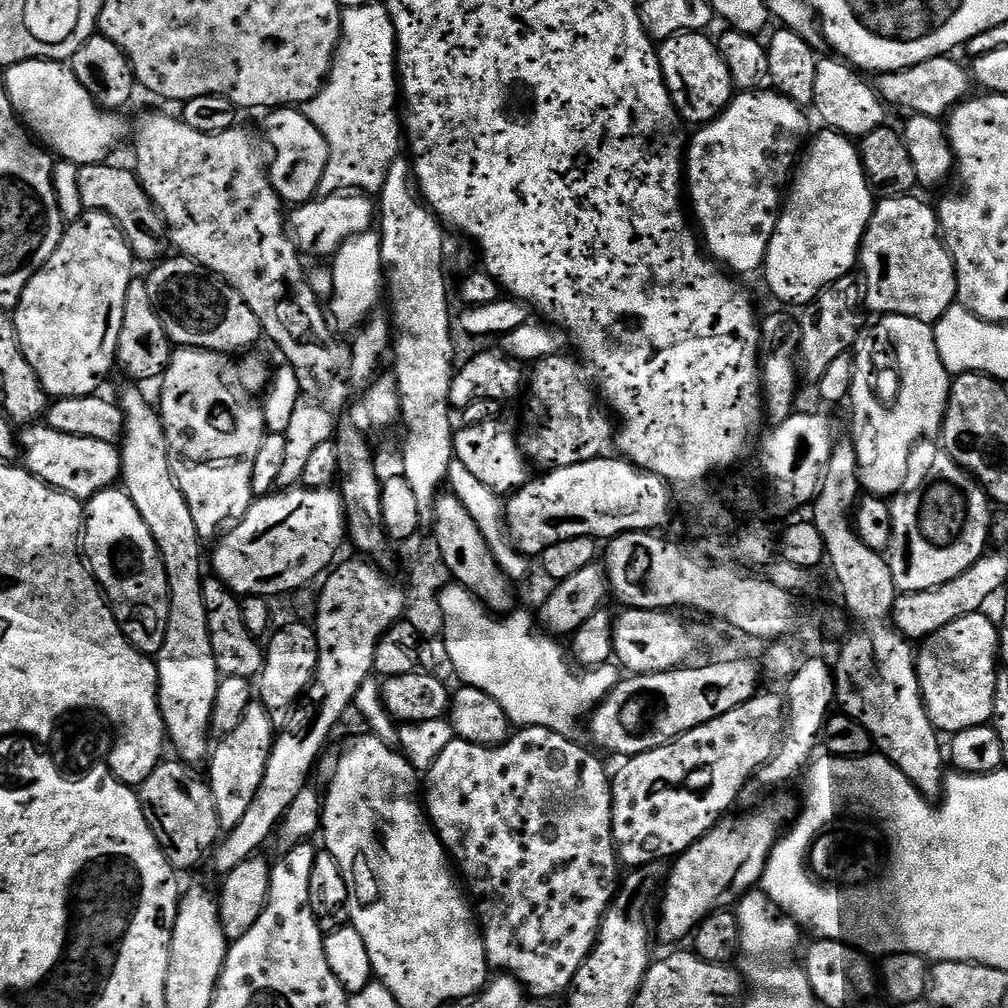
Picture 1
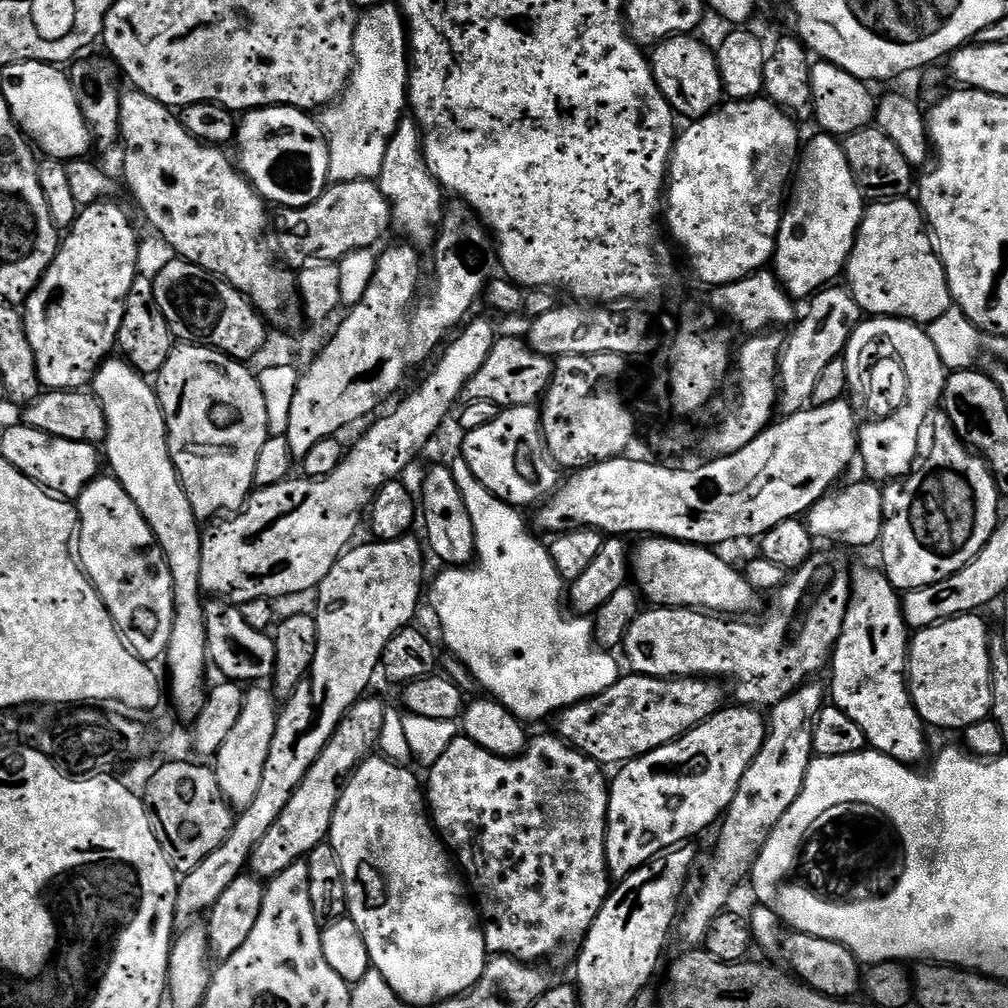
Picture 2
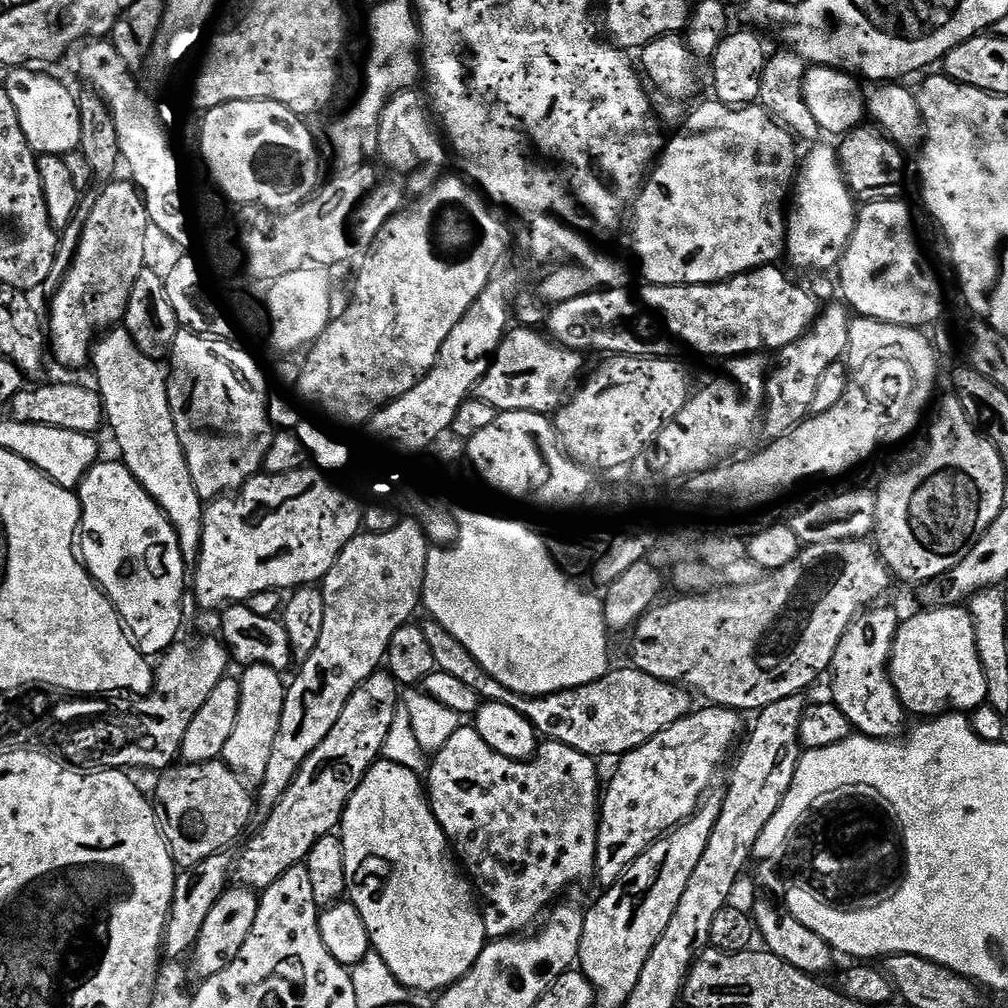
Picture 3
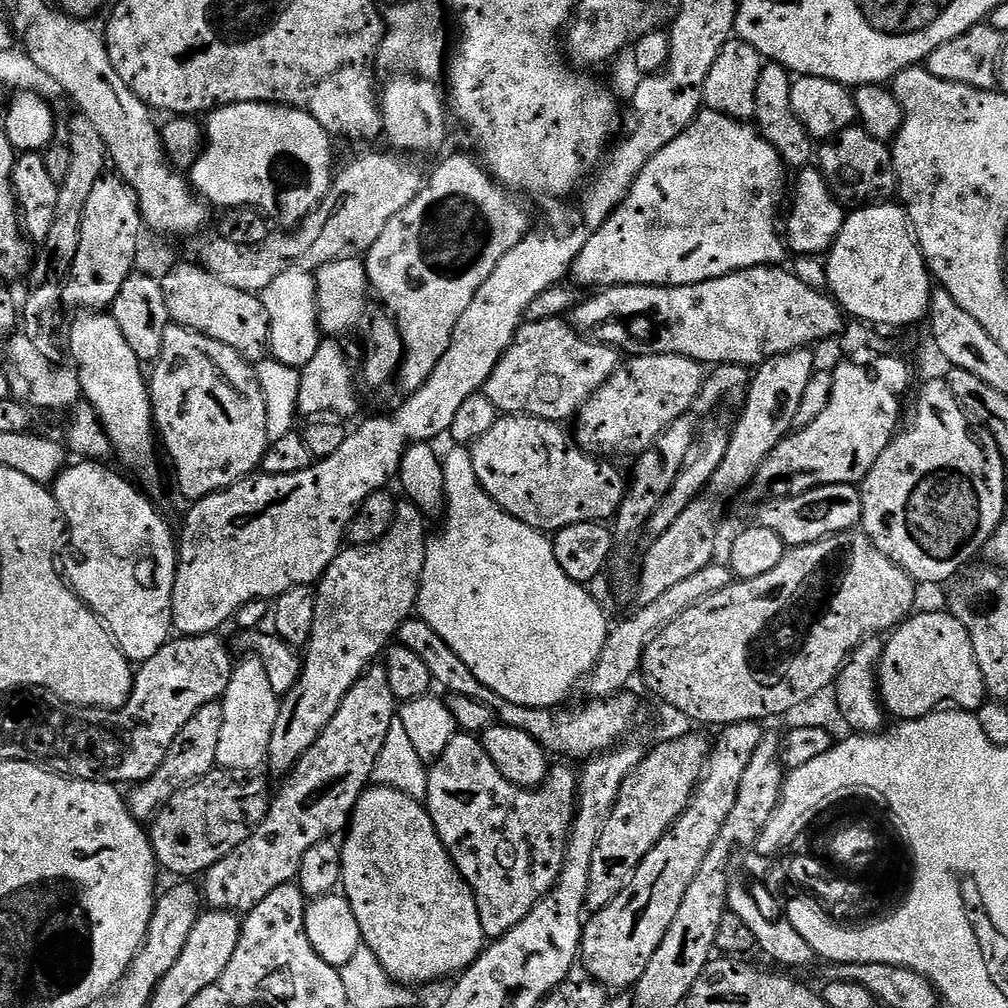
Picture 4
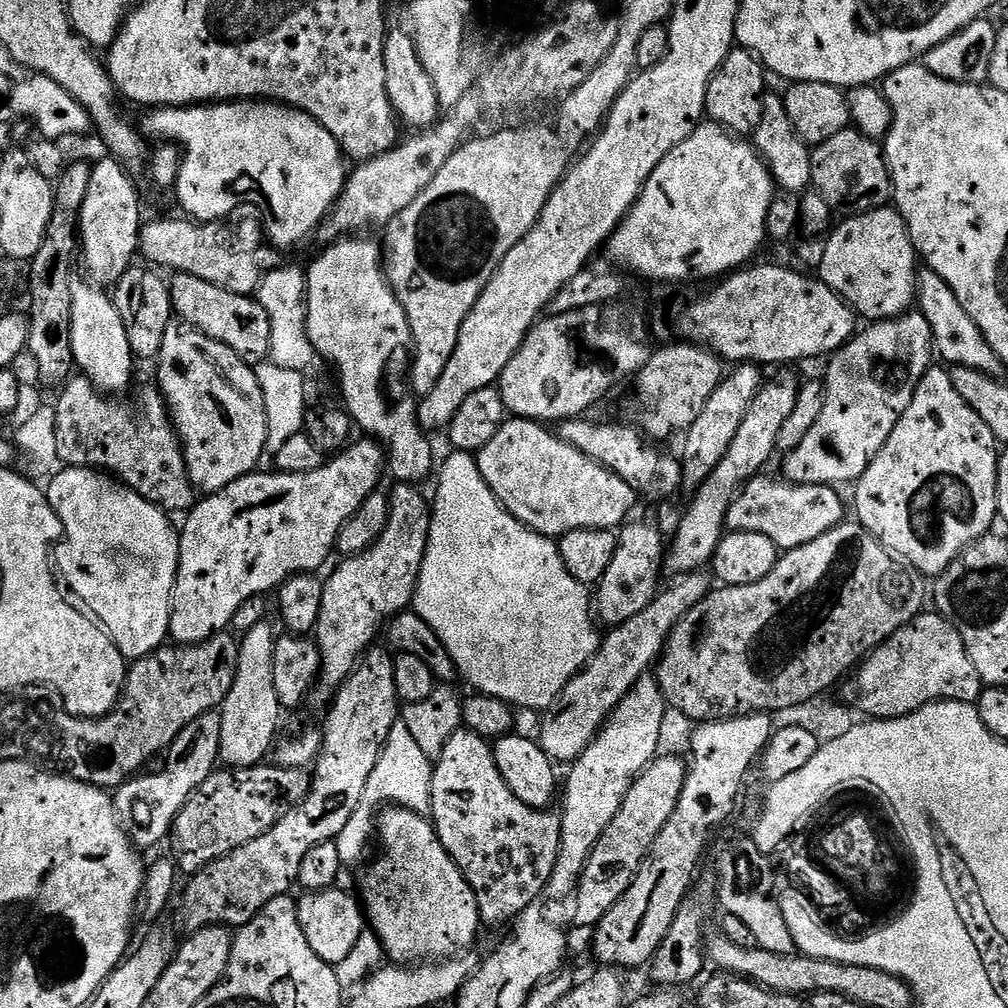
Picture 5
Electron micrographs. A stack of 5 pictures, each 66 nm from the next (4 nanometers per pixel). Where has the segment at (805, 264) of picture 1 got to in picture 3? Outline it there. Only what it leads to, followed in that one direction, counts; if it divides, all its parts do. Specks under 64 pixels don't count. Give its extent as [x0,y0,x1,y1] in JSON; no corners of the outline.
[786,144,858,272]

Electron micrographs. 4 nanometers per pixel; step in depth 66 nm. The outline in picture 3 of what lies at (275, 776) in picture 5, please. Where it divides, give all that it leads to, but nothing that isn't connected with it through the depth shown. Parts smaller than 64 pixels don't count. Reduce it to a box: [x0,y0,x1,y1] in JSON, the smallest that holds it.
[154,762,253,869]

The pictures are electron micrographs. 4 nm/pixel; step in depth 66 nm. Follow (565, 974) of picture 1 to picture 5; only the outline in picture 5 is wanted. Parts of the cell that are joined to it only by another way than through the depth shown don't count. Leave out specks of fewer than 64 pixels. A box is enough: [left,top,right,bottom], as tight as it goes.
[430,732,562,925]

